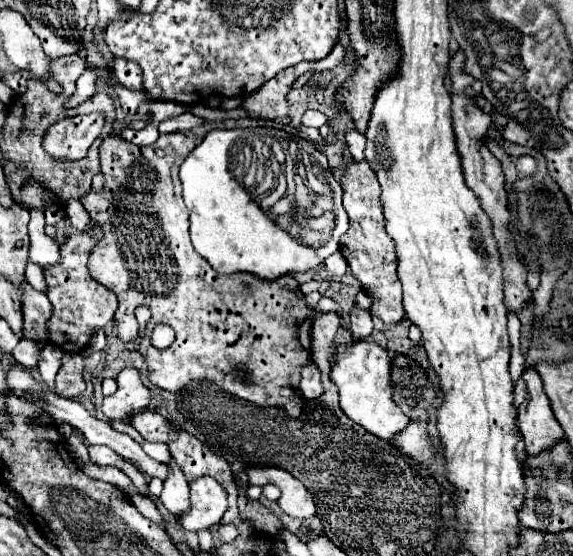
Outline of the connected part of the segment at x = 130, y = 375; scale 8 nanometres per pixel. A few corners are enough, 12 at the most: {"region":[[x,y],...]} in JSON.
{"region":[[135,368],[117,376],[117,392],[103,398],[103,414],[121,422],[151,396]]}

